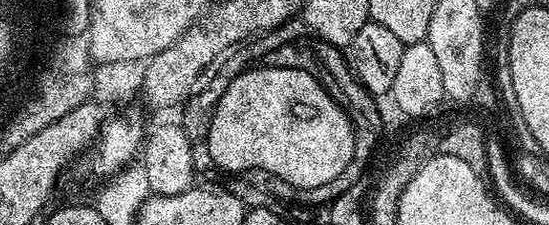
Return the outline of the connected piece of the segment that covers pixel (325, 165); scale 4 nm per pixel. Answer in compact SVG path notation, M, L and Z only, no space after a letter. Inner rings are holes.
M284 67L258 68L248 68L233 78L215 105L205 138L212 163L227 173L243 173L246 169L259 168L264 174L280 176L298 190L329 183L341 174L354 155L354 131L348 110L319 86L321 81L318 76L305 74L304 71L285 70Z

